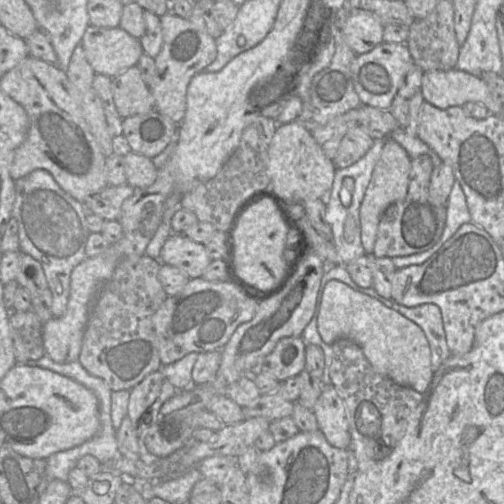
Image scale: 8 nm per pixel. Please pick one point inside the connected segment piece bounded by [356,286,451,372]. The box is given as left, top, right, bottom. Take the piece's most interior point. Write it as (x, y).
(428, 316)

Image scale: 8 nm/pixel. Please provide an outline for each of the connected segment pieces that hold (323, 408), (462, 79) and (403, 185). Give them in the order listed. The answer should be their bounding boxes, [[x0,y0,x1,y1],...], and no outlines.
[[312,386,350,450],[419,68,502,116],[359,139,412,254]]

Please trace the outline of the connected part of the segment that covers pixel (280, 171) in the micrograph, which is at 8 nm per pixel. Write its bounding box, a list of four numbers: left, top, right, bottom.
[266,121,337,202]

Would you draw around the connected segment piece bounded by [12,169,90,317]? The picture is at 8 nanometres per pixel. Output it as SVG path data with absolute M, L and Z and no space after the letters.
M46 170L32 171L14 181L16 196L12 216L18 223L20 252L30 255L41 264L46 275L48 288L52 292L52 317L60 317L67 308L71 273L79 263L87 258L85 247L90 234L86 222L88 211L78 200L64 191Z

